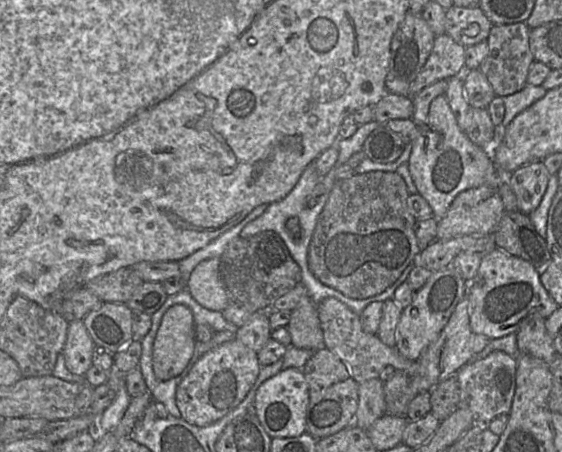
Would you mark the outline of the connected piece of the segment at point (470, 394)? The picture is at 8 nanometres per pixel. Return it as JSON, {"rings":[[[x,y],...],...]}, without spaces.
{"rings":[[[493,351],[485,358],[468,362],[456,372],[460,390],[457,407],[469,409],[475,424],[481,425],[487,425],[500,414],[509,414],[516,389],[516,369],[517,356],[502,351]]]}

